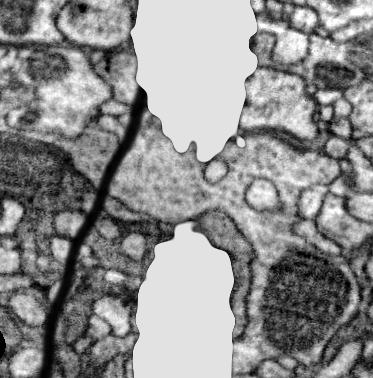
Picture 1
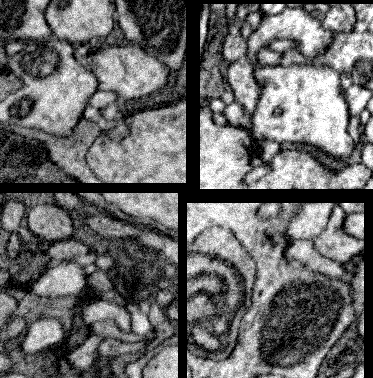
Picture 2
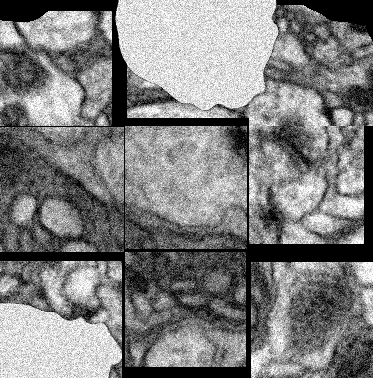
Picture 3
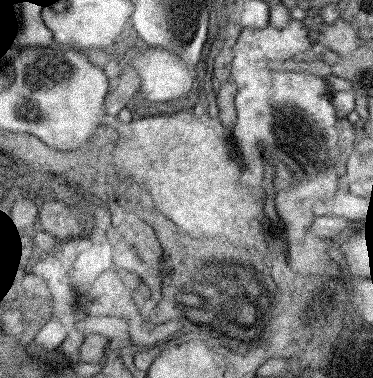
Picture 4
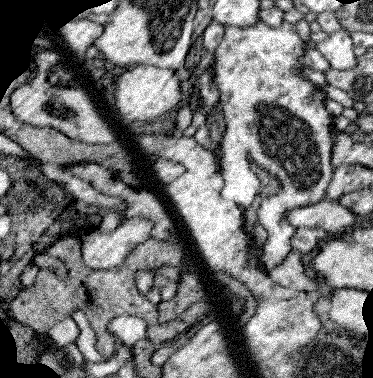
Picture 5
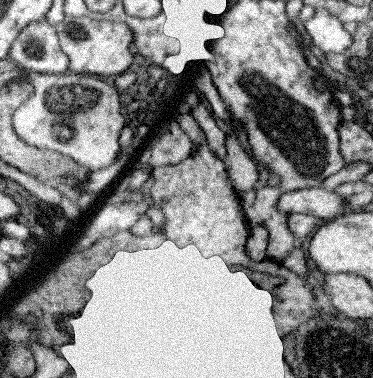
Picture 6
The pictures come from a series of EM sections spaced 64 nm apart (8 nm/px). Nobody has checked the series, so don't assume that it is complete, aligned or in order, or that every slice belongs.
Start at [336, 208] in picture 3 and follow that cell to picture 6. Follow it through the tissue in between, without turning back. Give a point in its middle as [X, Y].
[315, 201]

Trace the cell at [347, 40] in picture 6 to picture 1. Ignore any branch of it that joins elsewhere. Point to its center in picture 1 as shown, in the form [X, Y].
[305, 19]

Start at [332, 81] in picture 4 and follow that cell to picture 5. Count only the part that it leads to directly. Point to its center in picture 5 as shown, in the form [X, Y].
[333, 93]

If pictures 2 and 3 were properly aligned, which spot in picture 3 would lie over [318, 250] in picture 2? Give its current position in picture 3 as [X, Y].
[312, 227]

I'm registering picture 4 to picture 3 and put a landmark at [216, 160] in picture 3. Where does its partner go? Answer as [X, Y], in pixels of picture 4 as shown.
[215, 170]

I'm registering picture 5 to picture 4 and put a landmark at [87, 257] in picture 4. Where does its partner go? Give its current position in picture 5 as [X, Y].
[94, 252]

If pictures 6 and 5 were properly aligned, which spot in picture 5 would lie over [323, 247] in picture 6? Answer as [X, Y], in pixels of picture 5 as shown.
[321, 263]

